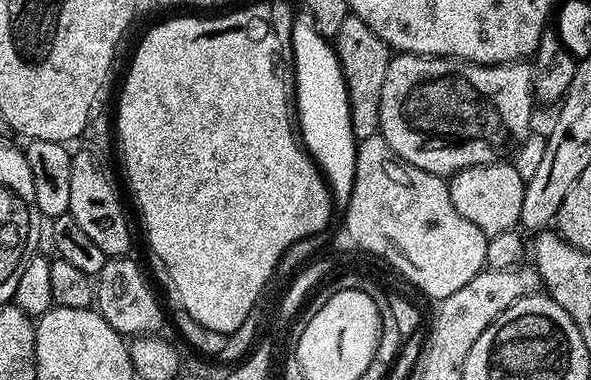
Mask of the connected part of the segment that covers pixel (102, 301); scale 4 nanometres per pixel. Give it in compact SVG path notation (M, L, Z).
M127 255L107 259L96 278L96 312L117 333L130 339L157 334L162 325L162 305L153 287L146 282L141 267L132 258Z

